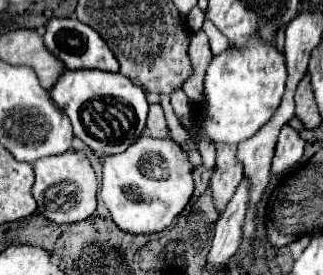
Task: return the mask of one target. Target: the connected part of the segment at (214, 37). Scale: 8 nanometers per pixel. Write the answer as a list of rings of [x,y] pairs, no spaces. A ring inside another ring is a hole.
[[[205,19],[203,27],[201,27],[207,37],[209,37],[209,43],[211,43],[211,51],[213,55],[219,55],[221,51],[225,51],[229,47],[229,41],[225,39],[225,35],[221,35],[221,31],[217,31],[217,27],[213,27],[213,23],[209,19]]]

